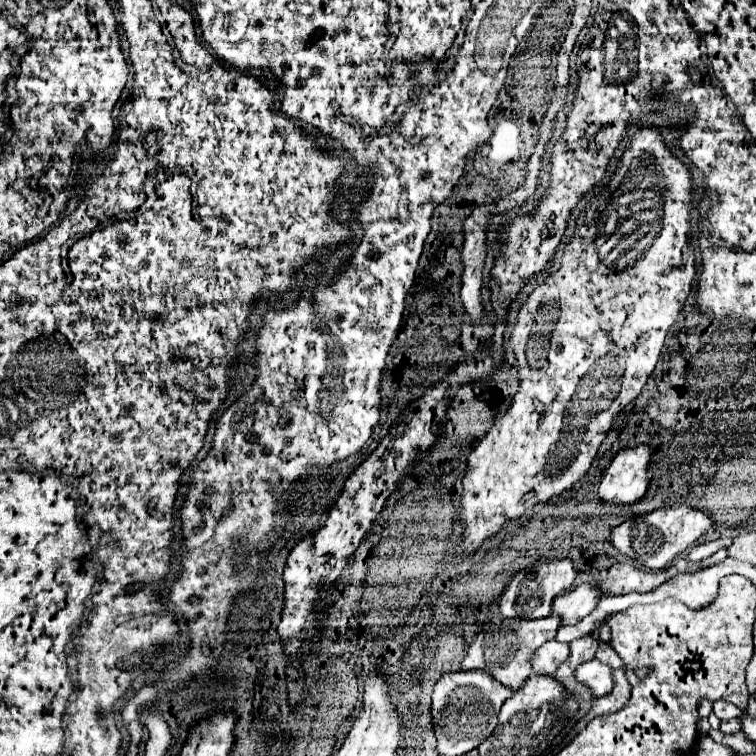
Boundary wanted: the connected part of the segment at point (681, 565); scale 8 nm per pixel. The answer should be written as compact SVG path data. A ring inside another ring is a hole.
M726 547L714 555L698 561L698 563L678 557L678 559L674 559L672 567L666 567L660 571L644 571L644 569L636 569L628 563L616 563L614 567L608 569L606 579L598 579L598 589L602 591L602 595L624 595L624 593L632 593L632 591L652 591L660 583L674 577L676 573L694 573L698 569L704 569L708 565L722 561L724 557L726 557Z

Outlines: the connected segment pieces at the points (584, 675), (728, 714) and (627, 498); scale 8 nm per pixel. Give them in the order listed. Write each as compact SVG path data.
M598 659L586 661L582 665L576 667L574 671L574 679L582 685L588 685L588 689L594 693L594 697L606 695L612 689L612 677L610 677L612 669L604 663L600 663Z
M716 701L716 703L714 703L714 715L716 715L720 721L730 721L730 719L740 719L740 717L744 715L744 711L738 709L738 707L732 705L732 703Z
M648 445L620 449L604 473L598 497L612 503L638 501L648 489L650 457L652 449Z

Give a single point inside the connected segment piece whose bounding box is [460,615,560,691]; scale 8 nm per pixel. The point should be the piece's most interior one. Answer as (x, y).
(505, 652)

